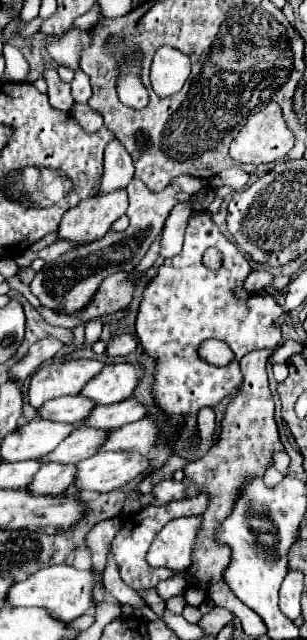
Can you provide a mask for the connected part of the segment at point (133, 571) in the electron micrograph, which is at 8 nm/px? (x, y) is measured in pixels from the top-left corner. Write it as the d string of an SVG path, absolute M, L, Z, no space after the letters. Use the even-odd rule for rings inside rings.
M202 491L198 493L194 499L182 499L182 501L172 501L172 503L166 503L166 505L150 505L150 507L144 507L142 511L130 515L130 519L126 517L122 521L122 529L118 531L118 535L114 537L112 541L112 553L114 553L114 559L116 563L120 565L120 577L126 585L130 585L132 589L150 589L150 587L156 587L160 581L172 577L174 573L168 571L168 569L154 569L146 563L146 553L150 549L150 543L154 541L154 535L172 519L176 517L188 517L188 515L198 515L198 513L204 513L208 501L206 501L208 493Z

